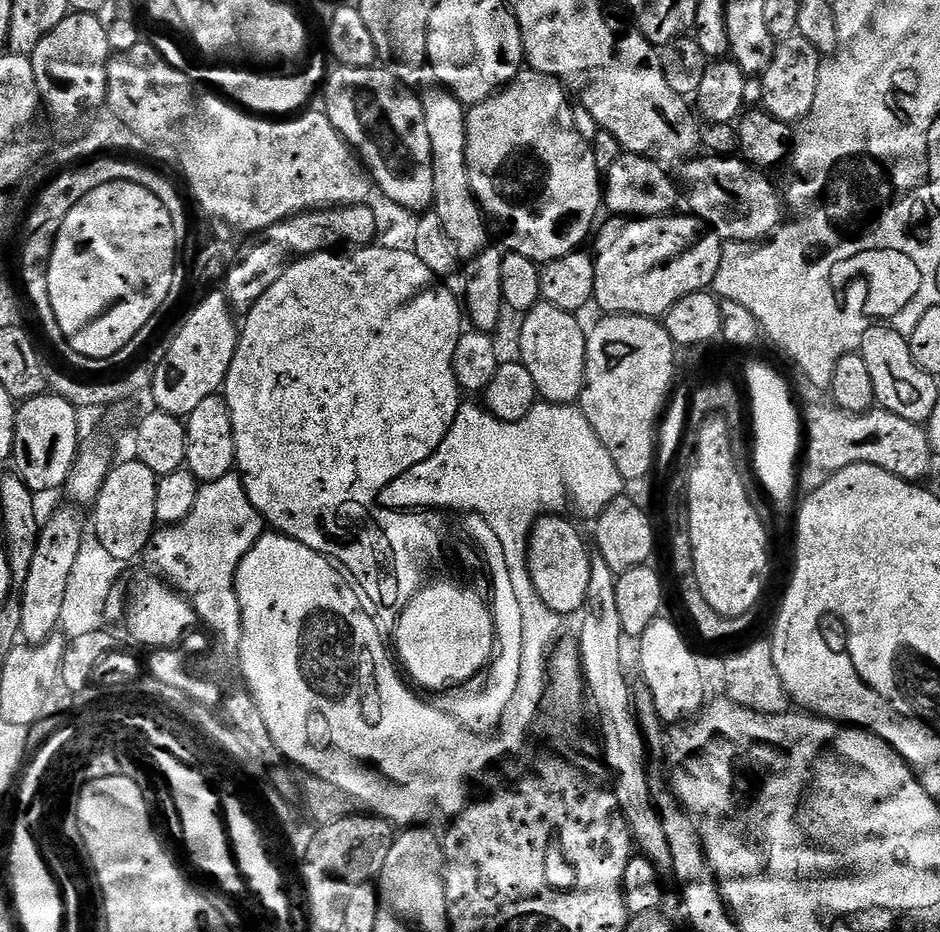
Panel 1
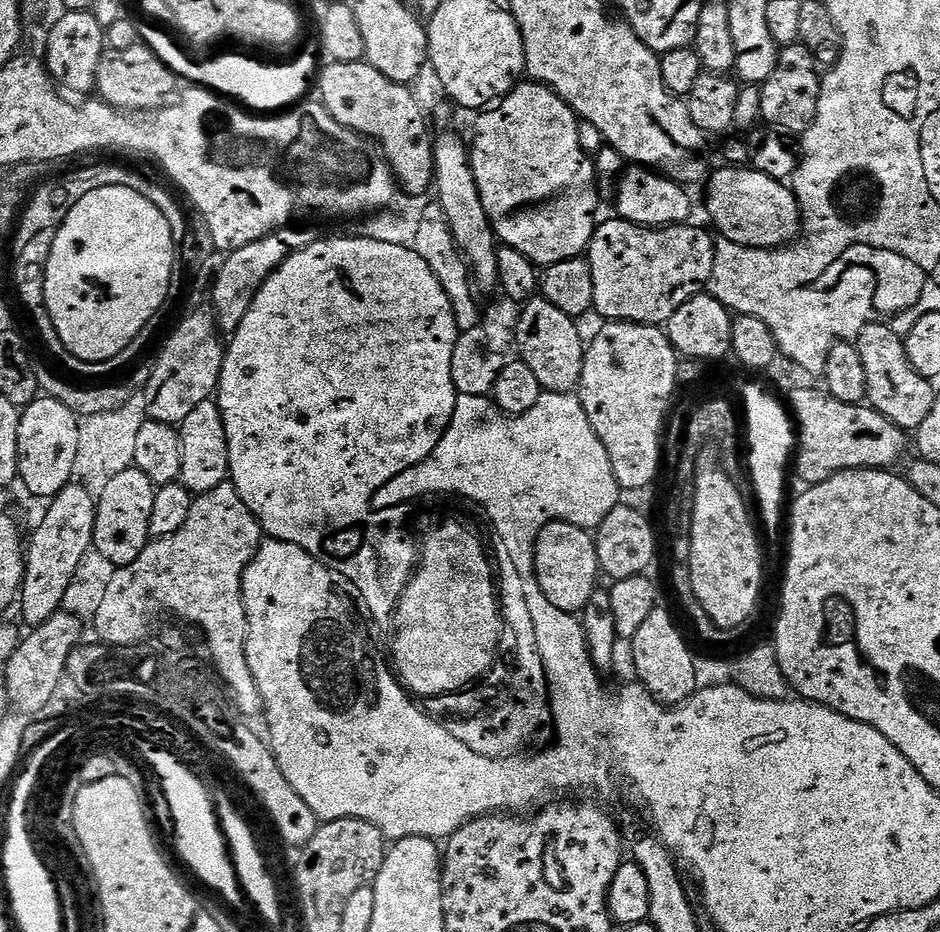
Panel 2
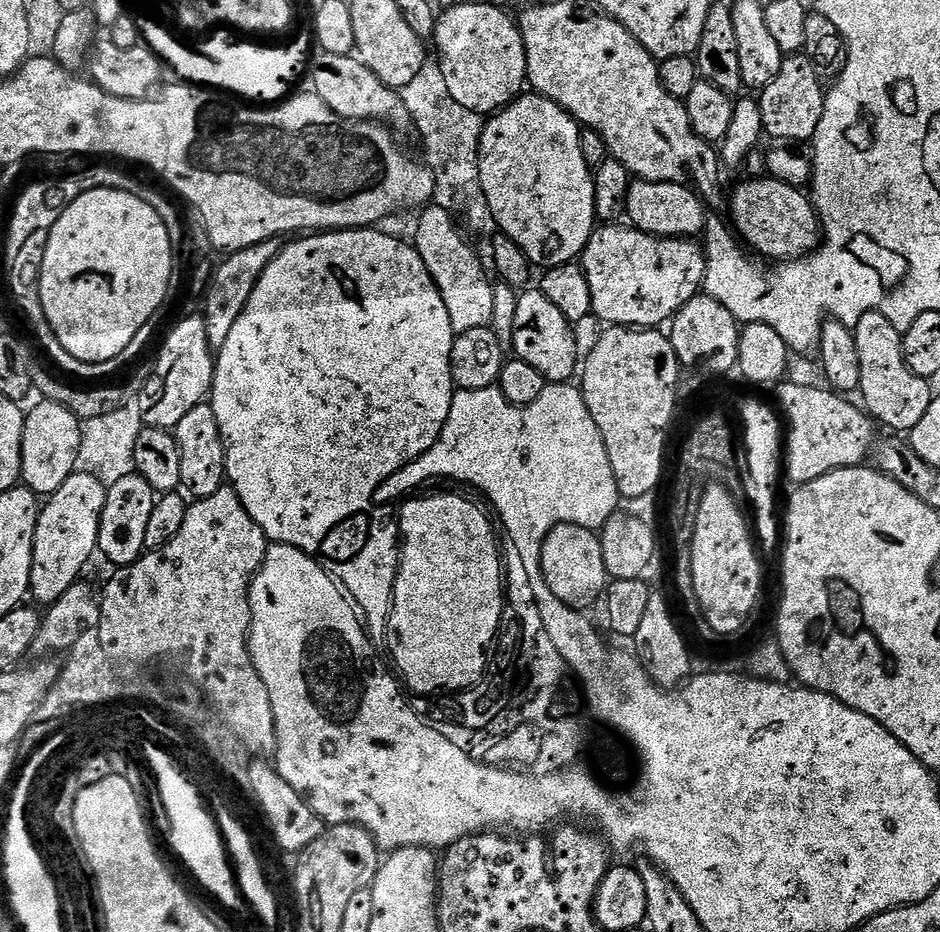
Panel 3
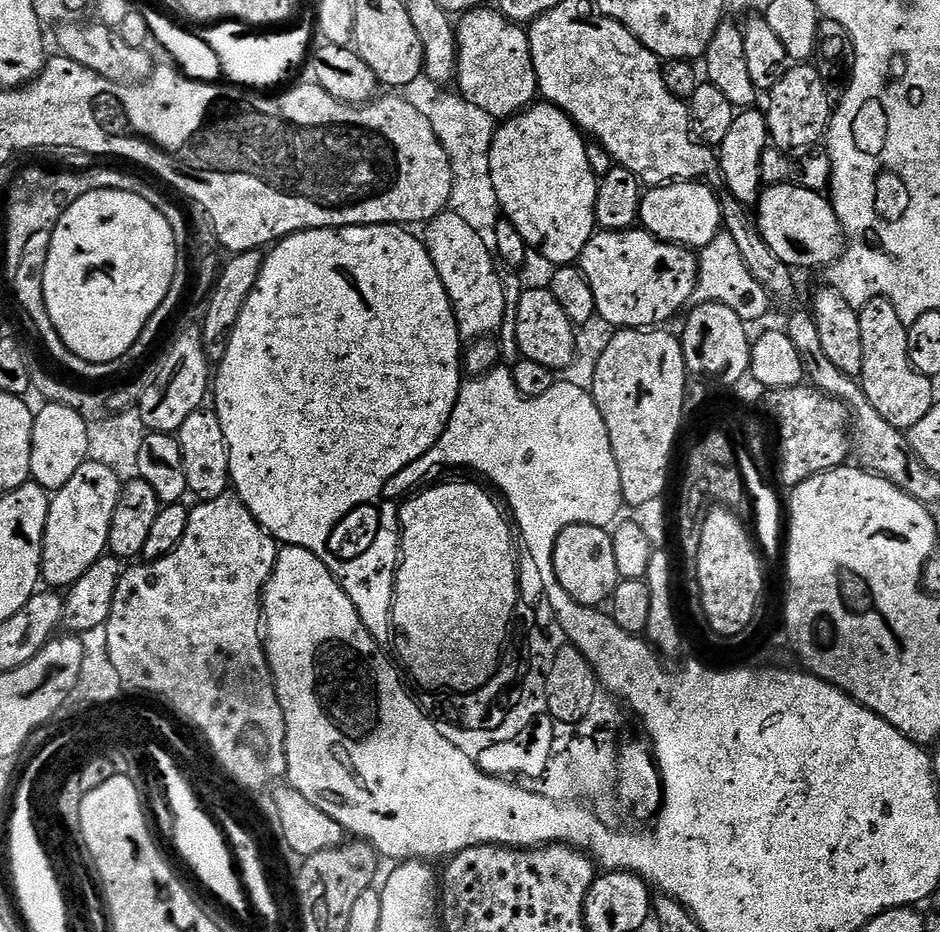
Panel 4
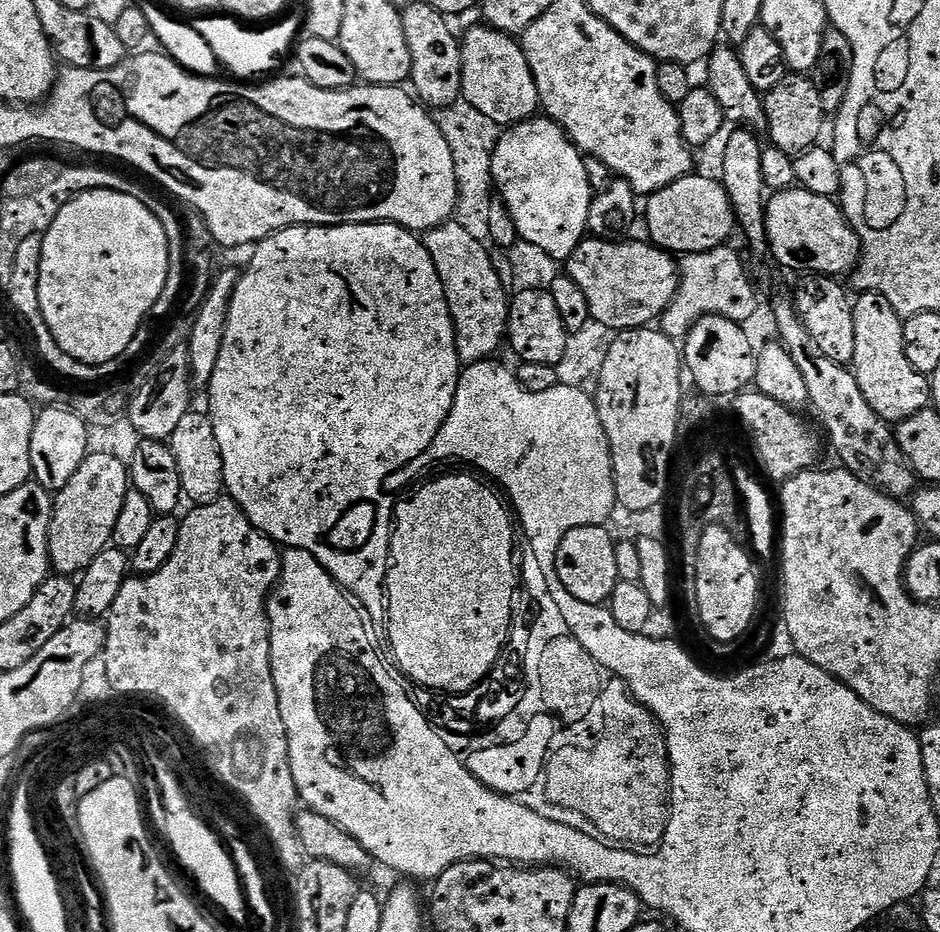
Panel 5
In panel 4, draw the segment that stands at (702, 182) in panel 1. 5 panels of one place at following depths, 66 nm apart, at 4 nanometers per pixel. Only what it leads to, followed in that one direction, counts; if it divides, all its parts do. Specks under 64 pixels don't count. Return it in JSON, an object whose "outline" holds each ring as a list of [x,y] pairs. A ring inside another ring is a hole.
{"outline":[[[781,182],[765,187],[761,191],[759,199],[754,205],[754,227],[759,232],[761,238],[766,242],[766,246],[774,256],[782,258],[786,266],[793,270],[799,268],[824,268],[836,263],[837,258],[843,251],[844,239],[843,229],[837,222],[836,216],[831,208],[831,201],[827,195],[815,192],[814,190],[802,190],[798,186]]]}

